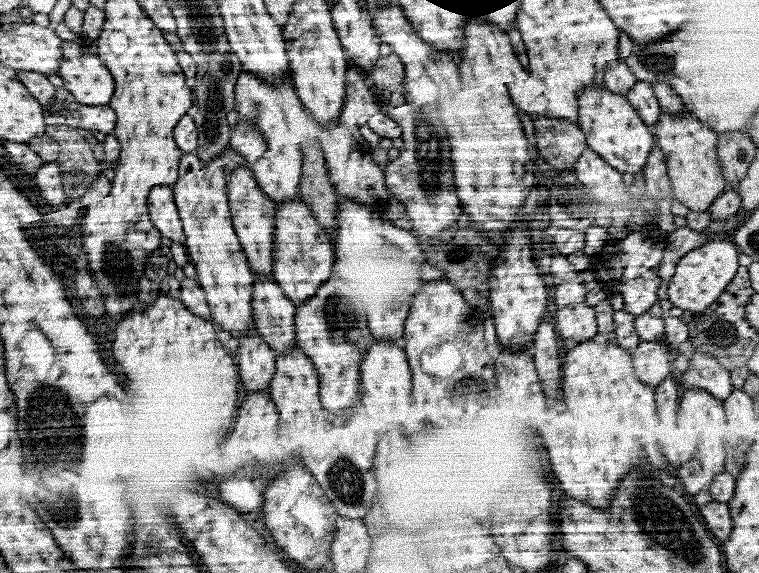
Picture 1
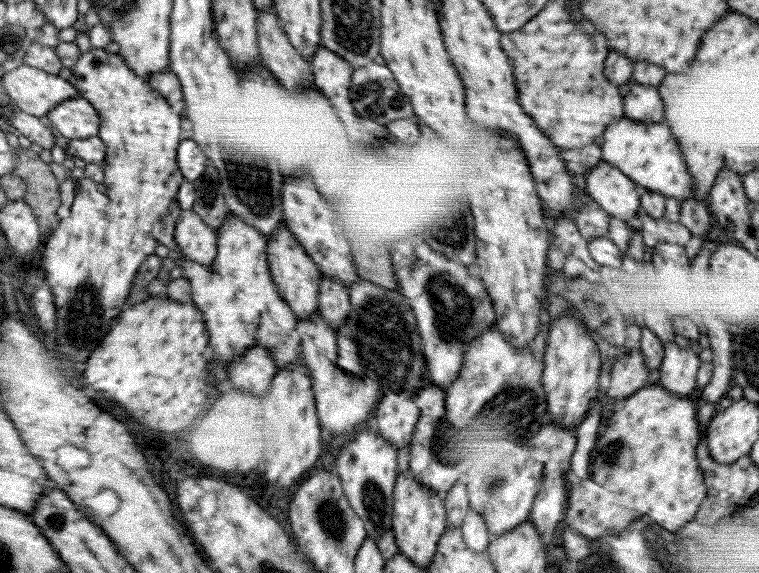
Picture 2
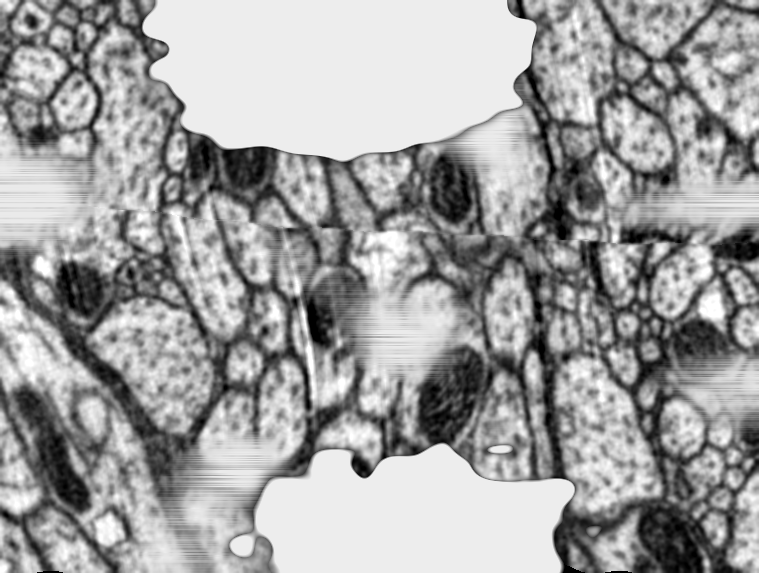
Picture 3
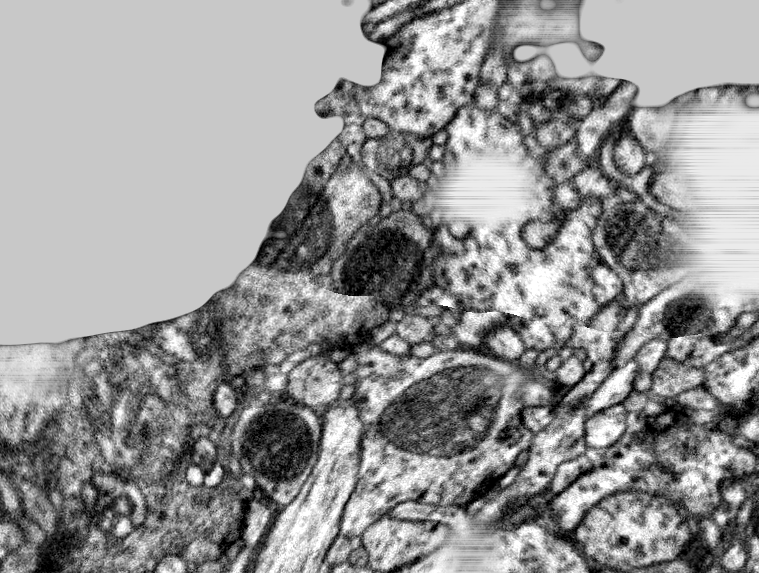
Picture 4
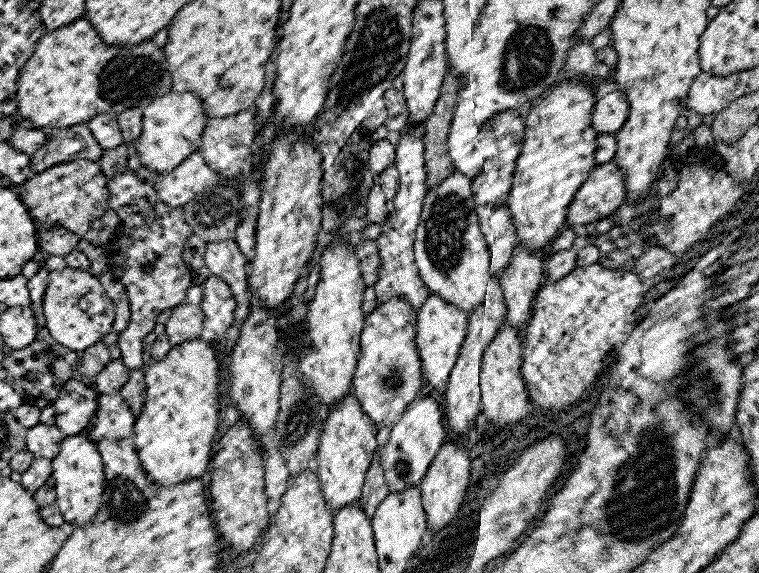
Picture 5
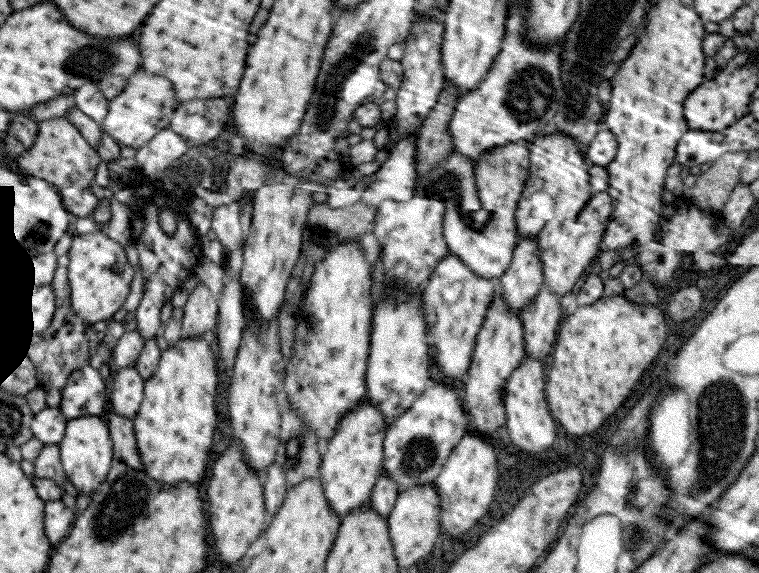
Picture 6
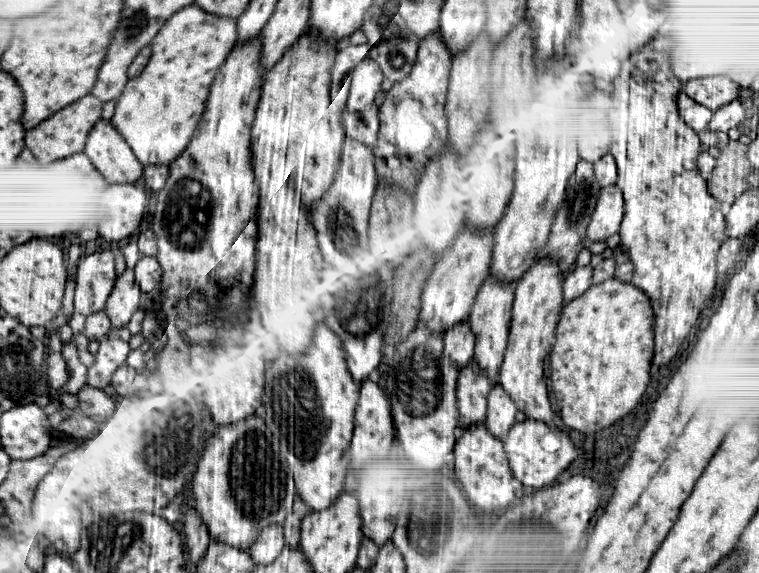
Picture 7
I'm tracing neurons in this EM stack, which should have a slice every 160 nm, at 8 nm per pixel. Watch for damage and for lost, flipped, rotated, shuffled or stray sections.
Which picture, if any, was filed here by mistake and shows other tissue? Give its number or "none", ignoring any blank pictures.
4

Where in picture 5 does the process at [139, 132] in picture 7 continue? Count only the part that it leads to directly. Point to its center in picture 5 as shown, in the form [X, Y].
[217, 43]

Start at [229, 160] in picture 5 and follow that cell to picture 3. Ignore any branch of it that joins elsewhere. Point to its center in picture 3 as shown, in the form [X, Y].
[577, 142]

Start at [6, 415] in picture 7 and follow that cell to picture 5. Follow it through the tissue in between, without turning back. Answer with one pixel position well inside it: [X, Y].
[77, 470]

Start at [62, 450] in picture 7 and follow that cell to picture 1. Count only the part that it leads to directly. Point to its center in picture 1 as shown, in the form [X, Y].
[713, 453]

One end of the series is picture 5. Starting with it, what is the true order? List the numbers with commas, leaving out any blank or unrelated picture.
5, 6, 1, 3, 2, 7

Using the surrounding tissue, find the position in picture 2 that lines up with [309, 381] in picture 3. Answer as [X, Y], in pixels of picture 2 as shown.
[321, 370]

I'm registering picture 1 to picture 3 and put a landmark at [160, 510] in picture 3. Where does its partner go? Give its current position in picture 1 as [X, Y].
[144, 521]

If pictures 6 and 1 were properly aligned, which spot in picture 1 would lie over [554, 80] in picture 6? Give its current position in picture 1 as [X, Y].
[235, 73]

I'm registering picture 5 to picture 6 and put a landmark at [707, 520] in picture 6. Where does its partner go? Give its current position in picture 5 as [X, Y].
[713, 501]

